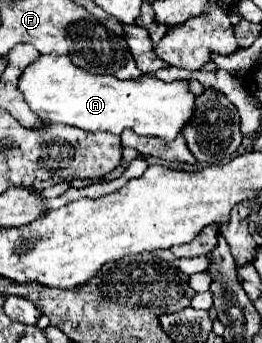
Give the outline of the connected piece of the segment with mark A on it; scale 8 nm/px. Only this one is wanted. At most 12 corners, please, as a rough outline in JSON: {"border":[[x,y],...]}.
{"border":[[40,55],[18,89],[42,121],[174,139],[186,81],[120,81]]}

